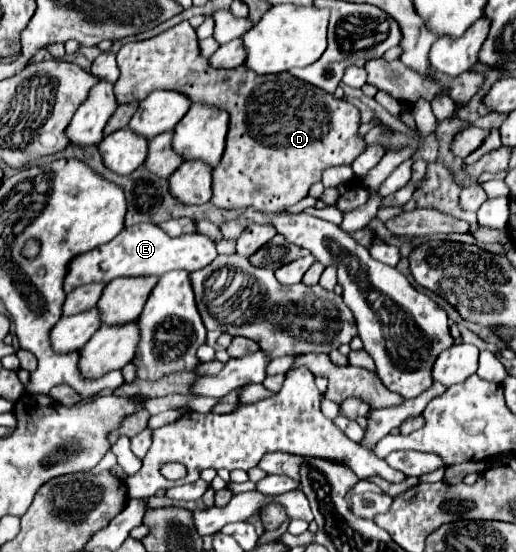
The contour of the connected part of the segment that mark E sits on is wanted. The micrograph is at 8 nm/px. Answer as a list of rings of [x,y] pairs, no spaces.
[[[137,223],[137,225],[125,227],[113,241],[99,245],[97,249],[83,253],[81,257],[75,257],[73,263],[69,263],[71,267],[65,277],[63,289],[65,289],[65,293],[69,293],[79,285],[109,283],[117,277],[147,277],[147,275],[161,277],[175,269],[193,273],[193,271],[209,265],[215,257],[217,257],[215,243],[201,233],[169,237],[167,233],[163,233],[161,227],[157,227],[153,223]]]

